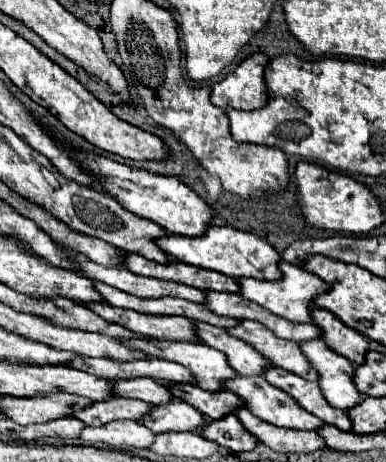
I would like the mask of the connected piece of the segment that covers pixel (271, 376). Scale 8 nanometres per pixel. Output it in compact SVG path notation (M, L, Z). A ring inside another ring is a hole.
M268 368L264 372L264 378L274 384L276 388L282 388L284 392L288 392L290 396L296 398L296 402L308 410L310 414L318 416L320 420L324 420L326 424L332 424L344 432L352 430L352 422L348 418L348 414L344 410L332 408L328 404L328 400L324 400L324 394L320 392L320 384L318 382L308 382L284 368Z

